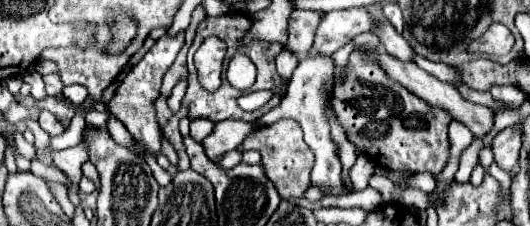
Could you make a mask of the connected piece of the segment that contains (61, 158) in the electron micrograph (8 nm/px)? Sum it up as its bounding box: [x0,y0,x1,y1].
[52,143,88,205]

